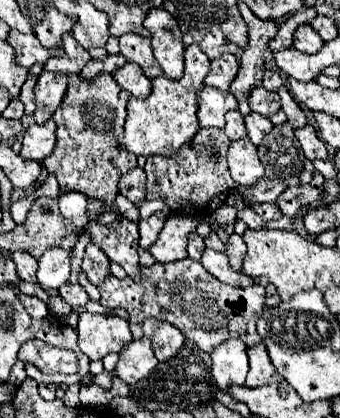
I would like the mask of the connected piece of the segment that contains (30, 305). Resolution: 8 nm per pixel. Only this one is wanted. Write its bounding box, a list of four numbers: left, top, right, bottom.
[20,294,48,318]

